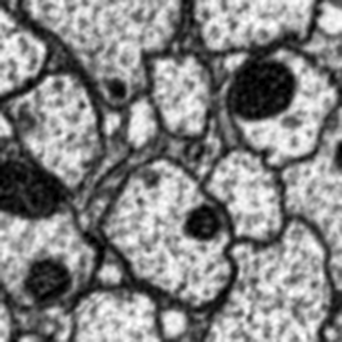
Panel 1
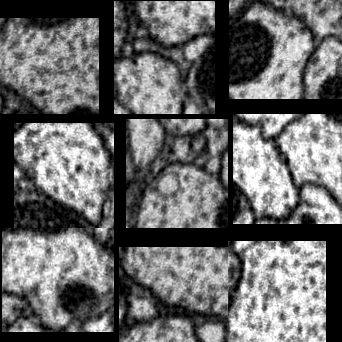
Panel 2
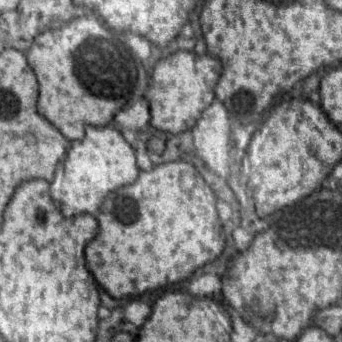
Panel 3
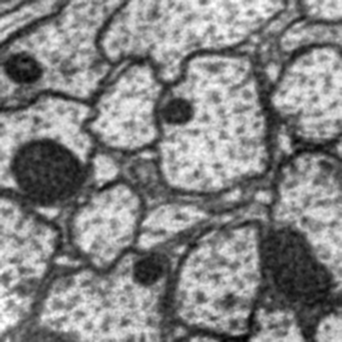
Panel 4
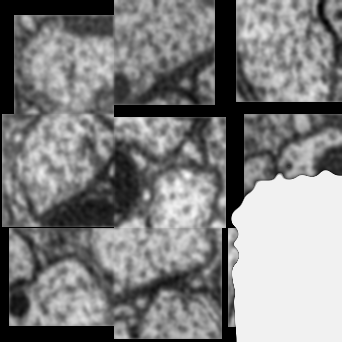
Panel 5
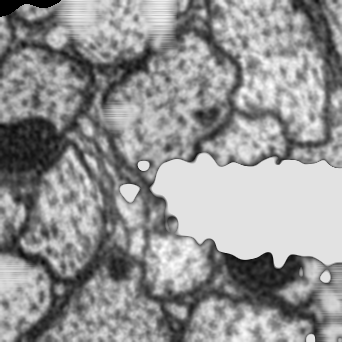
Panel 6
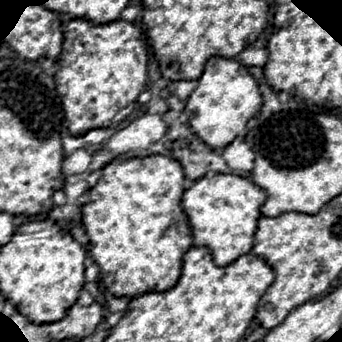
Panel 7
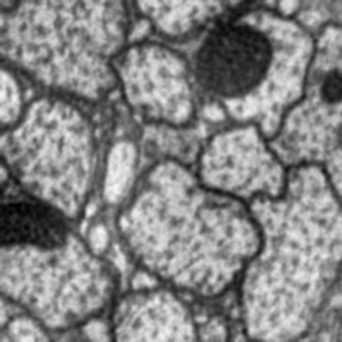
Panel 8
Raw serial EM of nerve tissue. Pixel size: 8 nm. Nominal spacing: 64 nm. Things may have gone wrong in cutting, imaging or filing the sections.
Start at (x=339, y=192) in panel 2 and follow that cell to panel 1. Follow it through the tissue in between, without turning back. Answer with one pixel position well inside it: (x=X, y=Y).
(x=331, y=190)

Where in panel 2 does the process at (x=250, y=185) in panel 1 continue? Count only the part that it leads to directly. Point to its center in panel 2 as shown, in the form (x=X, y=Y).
(x=252, y=164)

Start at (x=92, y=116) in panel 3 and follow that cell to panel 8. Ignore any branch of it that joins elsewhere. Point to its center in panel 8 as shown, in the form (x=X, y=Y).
(x=258, y=67)

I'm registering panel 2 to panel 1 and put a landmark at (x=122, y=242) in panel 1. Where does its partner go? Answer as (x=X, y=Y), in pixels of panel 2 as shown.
(x=146, y=275)

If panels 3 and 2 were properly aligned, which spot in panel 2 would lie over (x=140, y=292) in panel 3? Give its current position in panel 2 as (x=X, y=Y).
(x=204, y=313)

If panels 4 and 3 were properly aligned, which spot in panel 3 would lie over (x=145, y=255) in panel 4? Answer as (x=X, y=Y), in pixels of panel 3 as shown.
(x=229, y=105)

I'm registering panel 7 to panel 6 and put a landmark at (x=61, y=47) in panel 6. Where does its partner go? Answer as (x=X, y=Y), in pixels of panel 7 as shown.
(x=9, y=221)

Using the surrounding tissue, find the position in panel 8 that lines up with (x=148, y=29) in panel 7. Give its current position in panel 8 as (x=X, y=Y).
(x=53, y=89)

